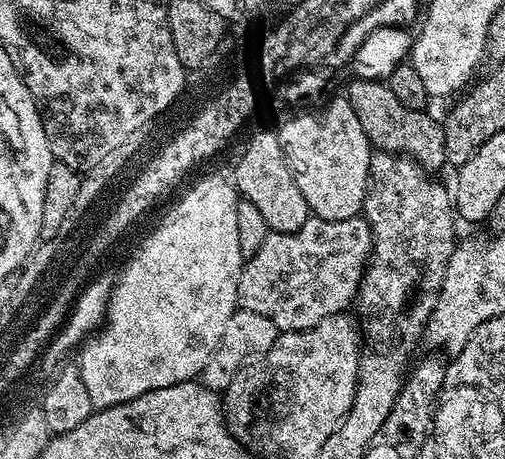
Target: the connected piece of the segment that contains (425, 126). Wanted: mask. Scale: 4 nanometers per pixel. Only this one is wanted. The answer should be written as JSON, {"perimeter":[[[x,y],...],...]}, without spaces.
{"perimeter":[[[353,79],[349,85],[347,99],[351,103],[351,111],[359,119],[363,131],[367,135],[370,146],[382,153],[397,153],[400,157],[410,157],[416,165],[426,171],[434,171],[446,164],[444,124],[437,121],[429,111],[403,107],[395,95],[391,95],[388,84],[384,80]]]}

